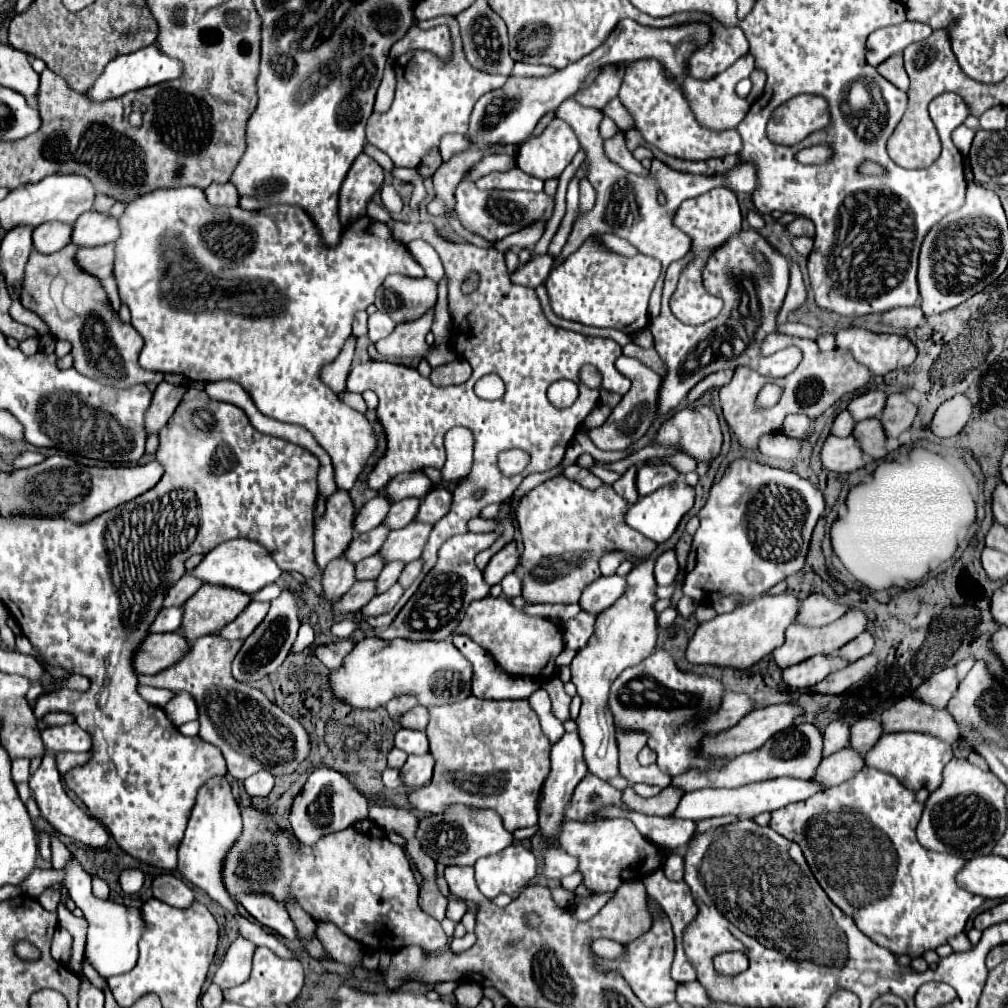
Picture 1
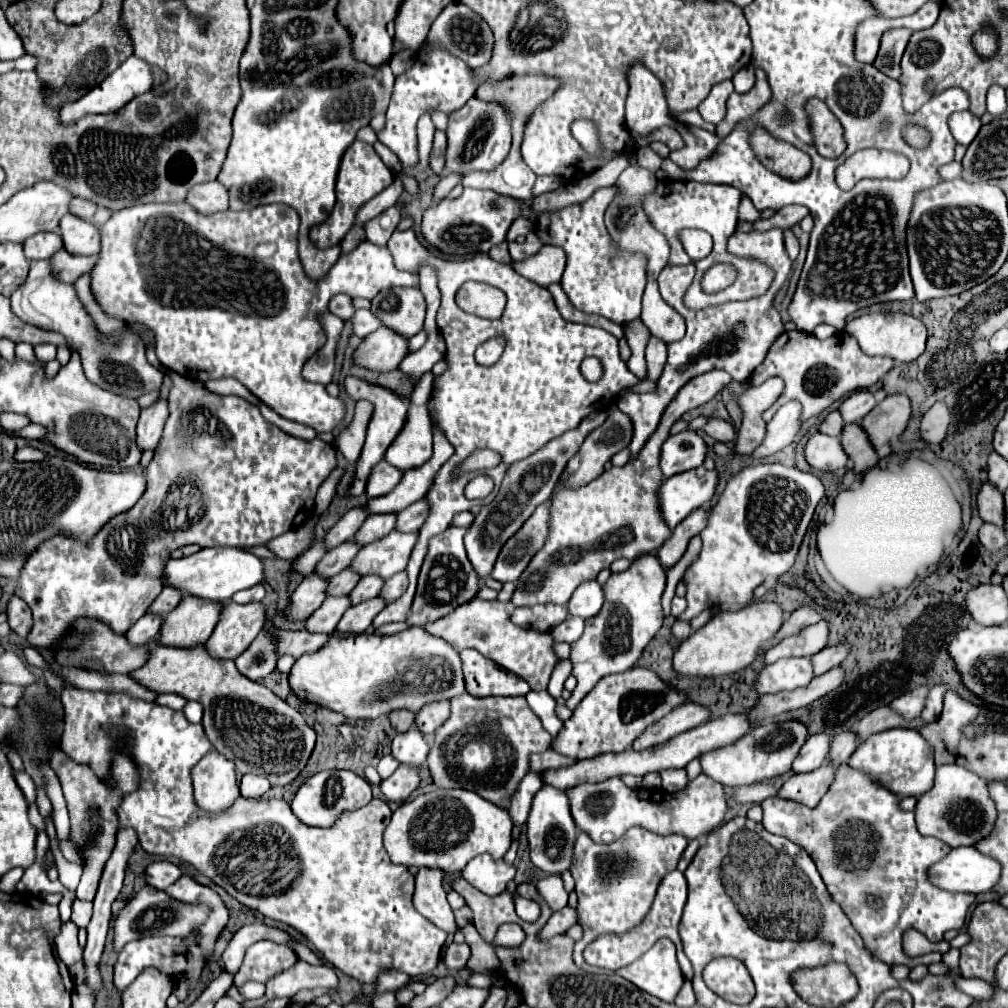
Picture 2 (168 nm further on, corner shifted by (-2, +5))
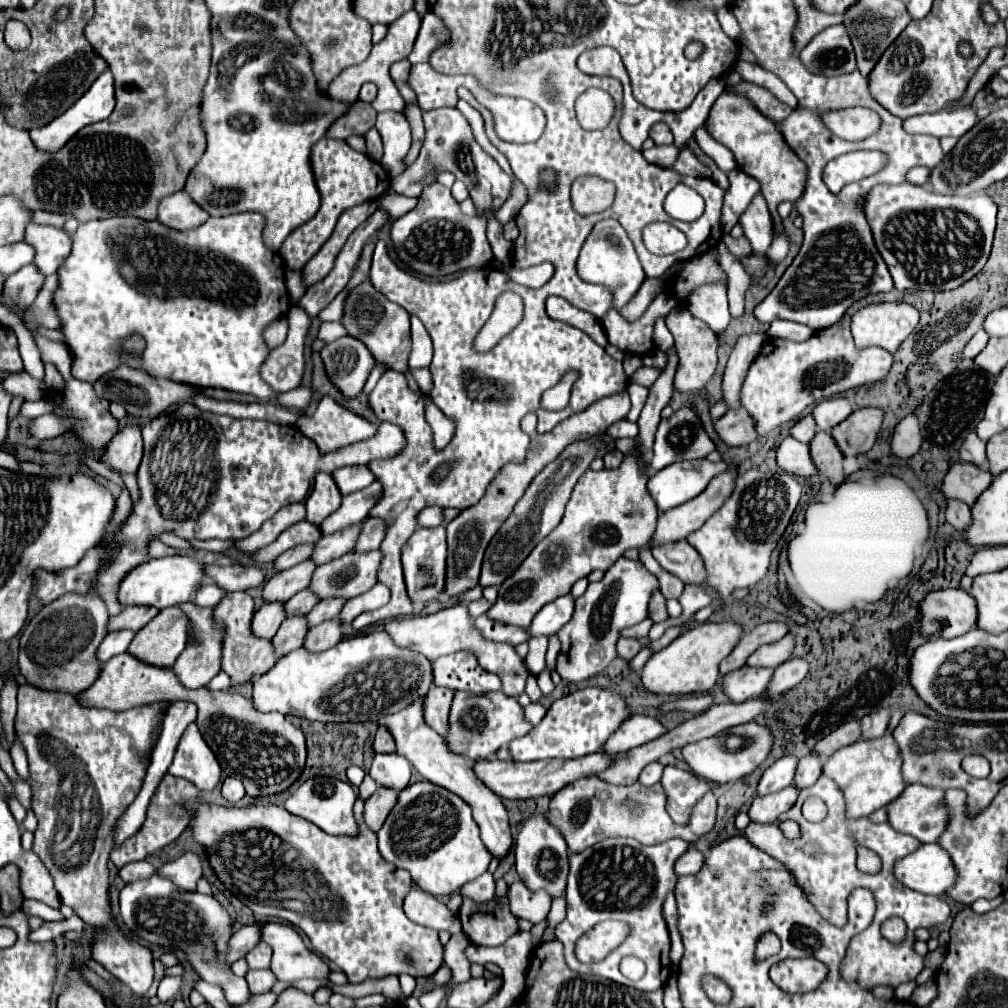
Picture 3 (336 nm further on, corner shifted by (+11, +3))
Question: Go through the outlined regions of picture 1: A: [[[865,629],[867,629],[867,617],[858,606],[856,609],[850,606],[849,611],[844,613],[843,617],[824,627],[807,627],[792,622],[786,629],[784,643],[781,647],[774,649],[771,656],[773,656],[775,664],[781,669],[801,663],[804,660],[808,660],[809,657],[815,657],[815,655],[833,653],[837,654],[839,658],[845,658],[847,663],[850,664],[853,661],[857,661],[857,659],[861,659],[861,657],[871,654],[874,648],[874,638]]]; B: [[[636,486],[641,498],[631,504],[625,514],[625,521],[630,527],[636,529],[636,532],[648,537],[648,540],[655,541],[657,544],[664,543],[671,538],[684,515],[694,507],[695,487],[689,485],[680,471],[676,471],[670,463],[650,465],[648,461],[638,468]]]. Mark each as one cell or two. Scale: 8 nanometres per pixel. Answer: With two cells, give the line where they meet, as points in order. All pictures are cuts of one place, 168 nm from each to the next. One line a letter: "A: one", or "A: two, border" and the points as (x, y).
A: two, border (865, 630), (849, 640), (833, 652)
B: two, border (681, 477), (661, 486), (641, 497)

